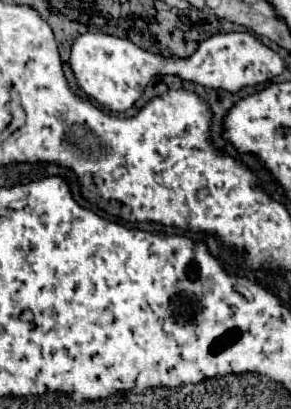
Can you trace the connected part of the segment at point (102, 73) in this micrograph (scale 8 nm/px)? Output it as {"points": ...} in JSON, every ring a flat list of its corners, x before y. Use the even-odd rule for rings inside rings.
{"points":[[82,34,76,38,70,54,70,64,78,86,94,98,98,104,112,112,124,112,134,106,134,102,144,92,144,82,148,82,148,56,154,56,130,40,110,36,110,34]]}

